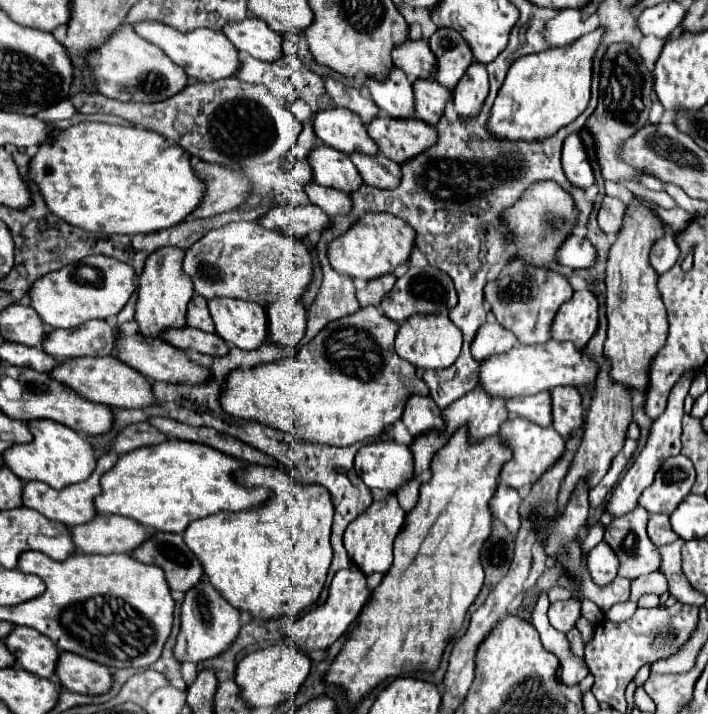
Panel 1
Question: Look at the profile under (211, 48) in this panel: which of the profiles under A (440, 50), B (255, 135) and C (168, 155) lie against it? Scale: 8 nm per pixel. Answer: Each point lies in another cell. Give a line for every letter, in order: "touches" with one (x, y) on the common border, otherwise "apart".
A: apart
B: touches (213, 80)
C: apart

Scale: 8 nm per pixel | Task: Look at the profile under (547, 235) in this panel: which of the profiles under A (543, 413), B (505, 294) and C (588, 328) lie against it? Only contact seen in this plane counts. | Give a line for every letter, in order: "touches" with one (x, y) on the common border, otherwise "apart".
A: apart
B: touches (534, 264)
C: apart

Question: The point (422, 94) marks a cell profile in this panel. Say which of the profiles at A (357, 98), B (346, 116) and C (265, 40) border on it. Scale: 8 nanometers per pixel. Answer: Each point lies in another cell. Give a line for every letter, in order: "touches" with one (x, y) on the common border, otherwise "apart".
A: apart
B: apart
C: apart

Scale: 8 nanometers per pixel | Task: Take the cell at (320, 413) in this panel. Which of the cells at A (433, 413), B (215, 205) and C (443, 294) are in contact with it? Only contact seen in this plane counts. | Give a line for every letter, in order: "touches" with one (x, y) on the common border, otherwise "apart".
A: touches (408, 397)
B: apart
C: touches (387, 316)

